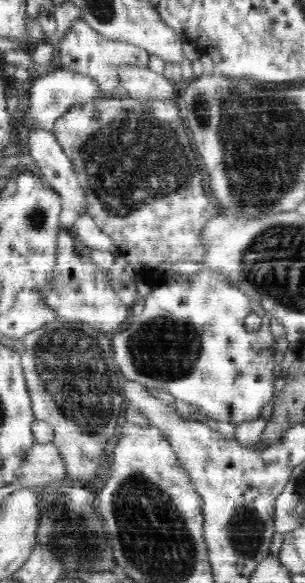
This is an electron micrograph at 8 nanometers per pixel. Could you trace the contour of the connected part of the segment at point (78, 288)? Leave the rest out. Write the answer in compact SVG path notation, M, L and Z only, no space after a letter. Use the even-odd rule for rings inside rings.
M60 225L58 230L57 261L51 272L50 294L42 300L42 305L56 313L55 320L85 323L94 330L112 335L118 332L126 320L130 320L131 308L120 301L106 269L80 255L77 250L79 241L66 229Z

